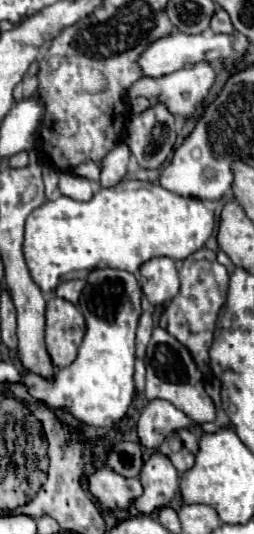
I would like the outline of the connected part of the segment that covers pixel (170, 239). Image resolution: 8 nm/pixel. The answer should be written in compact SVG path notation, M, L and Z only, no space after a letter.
M120 181L114 187L104 187L90 201L74 201L70 197L58 197L56 201L48 201L36 211L32 211L26 219L26 263L34 283L44 293L52 293L60 281L66 279L86 279L92 269L112 267L126 269L136 273L138 267L152 257L170 257L170 259L186 259L204 247L208 237L214 231L214 211L204 205L204 201L196 197L176 195L158 183L150 181Z

